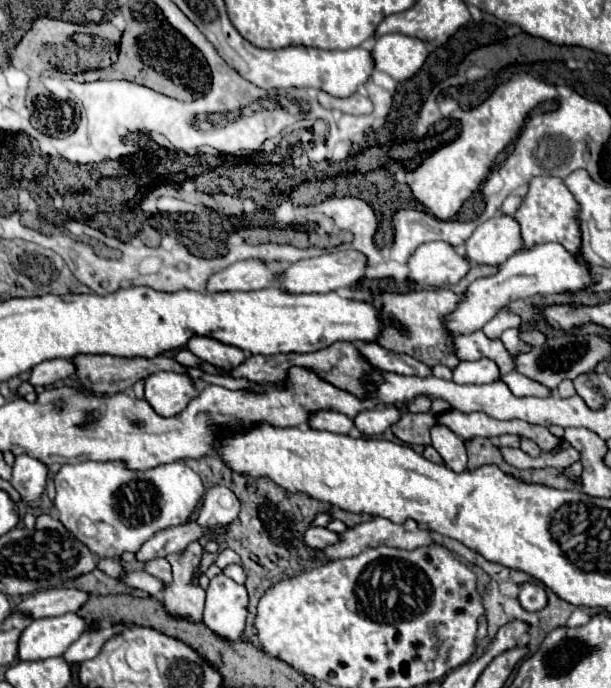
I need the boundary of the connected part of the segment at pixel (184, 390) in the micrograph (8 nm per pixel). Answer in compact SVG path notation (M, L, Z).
M156 372L144 382L144 398L158 416L176 416L198 394L194 380L176 372Z

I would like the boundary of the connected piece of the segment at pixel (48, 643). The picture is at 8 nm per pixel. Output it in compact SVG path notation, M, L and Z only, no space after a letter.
M64 614L56 618L32 620L18 642L20 660L46 660L62 656L66 648L80 638L86 622L78 614Z

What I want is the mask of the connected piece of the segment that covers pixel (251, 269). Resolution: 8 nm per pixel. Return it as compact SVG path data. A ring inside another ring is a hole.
M260 260L236 262L208 278L206 292L228 292L228 290L260 290L276 284L276 274Z

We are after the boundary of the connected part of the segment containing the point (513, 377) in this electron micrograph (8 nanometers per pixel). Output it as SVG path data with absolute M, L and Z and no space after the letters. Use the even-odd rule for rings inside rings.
M516 370L504 374L500 380L506 382L508 388L512 390L512 394L518 396L518 398L524 398L524 396L548 396L548 394L550 394L548 388L544 388L542 384L538 384L538 382L534 382L534 380L530 380L530 378L526 378L524 374L520 374L520 372L516 372Z

